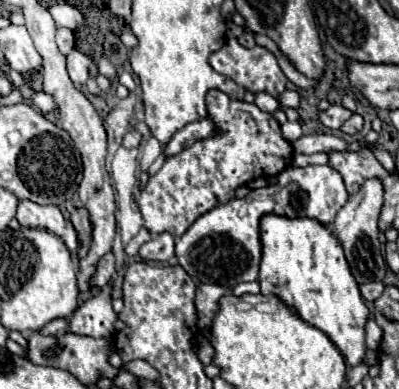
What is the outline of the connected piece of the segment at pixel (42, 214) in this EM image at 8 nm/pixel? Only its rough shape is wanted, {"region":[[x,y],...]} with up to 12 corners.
{"region":[[29,200],[17,206],[23,228],[57,234],[77,258],[77,232],[57,206]]}

